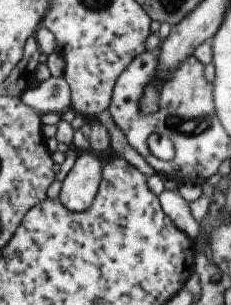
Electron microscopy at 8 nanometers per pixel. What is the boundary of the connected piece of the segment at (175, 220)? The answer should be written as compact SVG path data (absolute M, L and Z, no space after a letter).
M177 187L173 190L164 189L161 191L158 201L163 214L175 227L184 232L189 240L195 241L200 235L199 222L191 216L188 202L179 195Z

